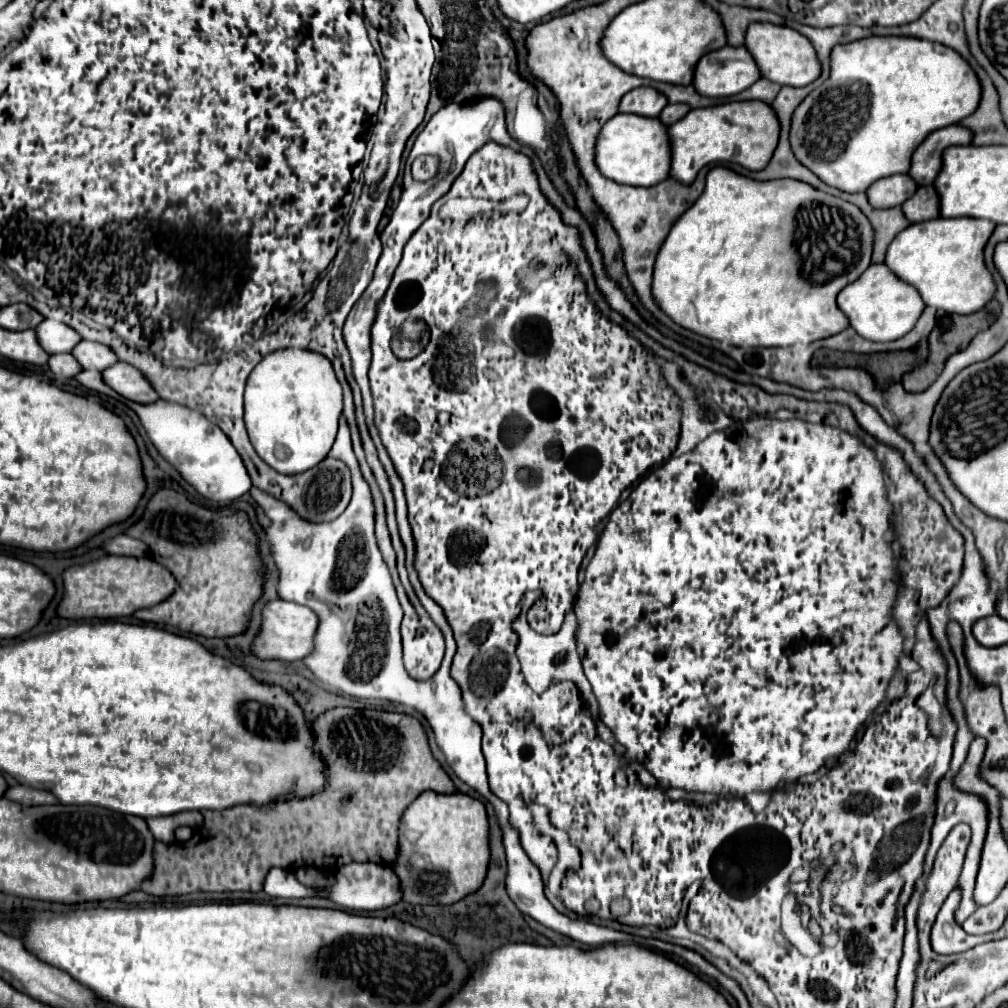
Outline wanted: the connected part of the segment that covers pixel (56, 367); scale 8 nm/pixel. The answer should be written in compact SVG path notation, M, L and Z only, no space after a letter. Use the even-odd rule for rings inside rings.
M52 354L48 360L50 372L60 378L72 378L76 372L80 372L80 364L70 356L70 354Z

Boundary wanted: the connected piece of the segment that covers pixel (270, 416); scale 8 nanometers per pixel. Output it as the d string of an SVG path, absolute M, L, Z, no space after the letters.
M286 348L268 354L248 376L244 394L244 422L256 454L276 472L294 476L320 464L330 452L338 418L342 414L342 388L328 358L316 352Z

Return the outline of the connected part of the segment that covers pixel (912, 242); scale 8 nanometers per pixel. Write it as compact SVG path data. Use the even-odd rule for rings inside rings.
M934 218L910 224L888 246L884 264L906 284L914 286L924 304L948 314L972 314L990 302L996 286L984 266L984 246L994 230L990 220Z

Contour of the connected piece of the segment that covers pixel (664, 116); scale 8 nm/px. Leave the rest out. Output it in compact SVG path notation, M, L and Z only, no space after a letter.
M668 104L668 106L660 112L658 118L660 118L662 124L670 126L670 124L678 122L682 116L686 116L688 110L690 110L690 106L686 106L686 104Z

